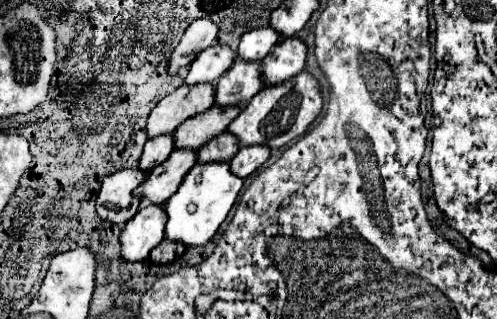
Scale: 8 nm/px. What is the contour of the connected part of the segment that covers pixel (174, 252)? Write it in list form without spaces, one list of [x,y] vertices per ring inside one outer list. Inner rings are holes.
[[[164,239],[158,247],[152,249],[150,261],[156,263],[156,265],[166,265],[166,263],[172,263],[174,259],[178,259],[182,253],[184,253],[184,245]]]

